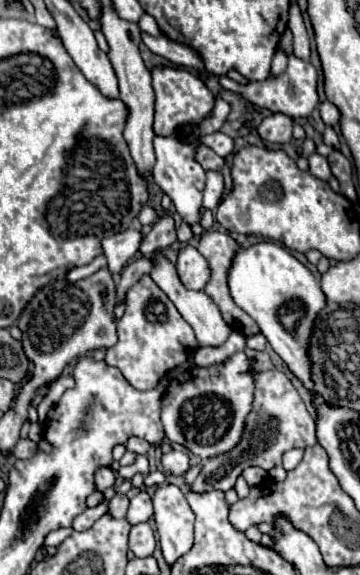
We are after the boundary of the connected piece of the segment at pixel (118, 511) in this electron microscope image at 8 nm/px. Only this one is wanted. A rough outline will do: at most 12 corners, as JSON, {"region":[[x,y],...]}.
{"region":[[117,493],[109,501],[109,513],[123,519],[129,507],[129,497]]}

